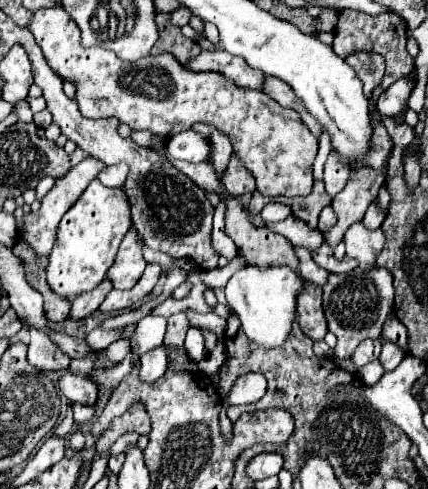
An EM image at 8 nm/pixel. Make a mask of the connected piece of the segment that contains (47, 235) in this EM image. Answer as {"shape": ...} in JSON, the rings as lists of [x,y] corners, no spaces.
{"shape":[[[91,157],[83,159],[83,161],[81,161],[79,165],[75,165],[65,177],[59,177],[59,179],[57,179],[55,187],[41,199],[41,209],[39,209],[35,215],[27,213],[27,215],[23,217],[23,227],[21,227],[21,231],[19,231],[19,239],[23,237],[23,241],[33,247],[35,255],[49,255],[49,251],[51,251],[51,247],[53,247],[53,243],[55,243],[55,231],[57,231],[57,225],[59,225],[61,217],[75,205],[75,201],[77,201],[77,199],[81,197],[81,193],[87,189],[89,181],[95,179],[95,177],[99,175],[99,171],[103,171],[103,169],[105,169],[105,165],[99,163],[99,159],[91,159]]]}

